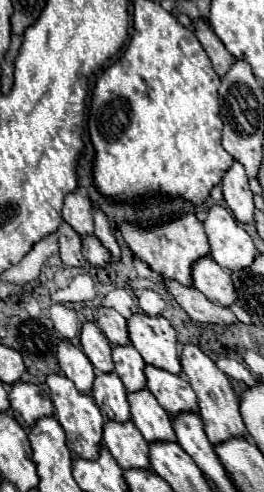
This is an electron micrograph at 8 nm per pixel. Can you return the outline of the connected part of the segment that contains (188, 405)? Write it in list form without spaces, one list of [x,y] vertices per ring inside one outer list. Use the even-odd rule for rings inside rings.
[[[146,365],[146,379],[150,393],[158,399],[170,417],[180,413],[198,413],[196,393],[184,377]]]

